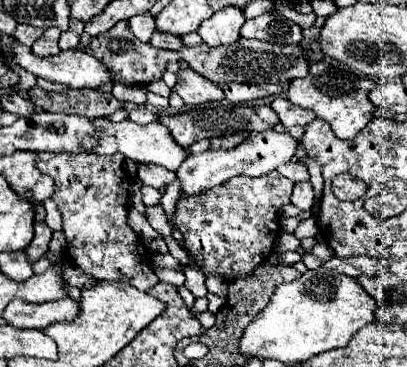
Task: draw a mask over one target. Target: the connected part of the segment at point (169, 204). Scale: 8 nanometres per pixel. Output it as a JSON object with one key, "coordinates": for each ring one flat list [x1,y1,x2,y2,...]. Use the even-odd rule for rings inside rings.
{"coordinates":[[178,178,175,179,175,182,171,183,165,194,161,199,161,203,165,212,165,217,168,221,173,218,175,212,175,204,179,199,180,194,180,184]]}

